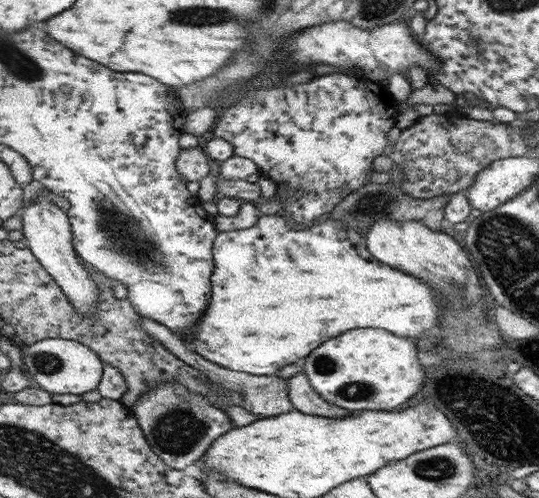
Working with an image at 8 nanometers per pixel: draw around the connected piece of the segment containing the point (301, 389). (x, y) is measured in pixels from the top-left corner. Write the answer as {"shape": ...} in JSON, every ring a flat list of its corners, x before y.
{"shape":[[303,371,288,379,288,395,294,410,308,415,321,415,327,418,343,418,355,412,334,406,317,394,311,380]]}

